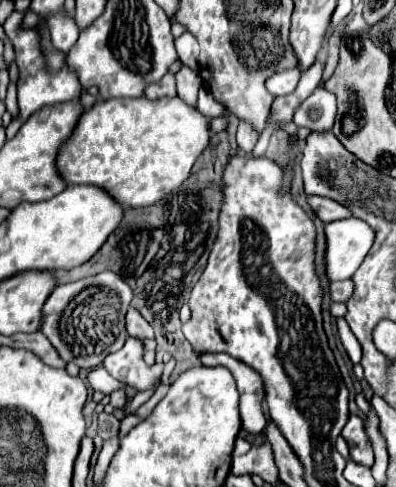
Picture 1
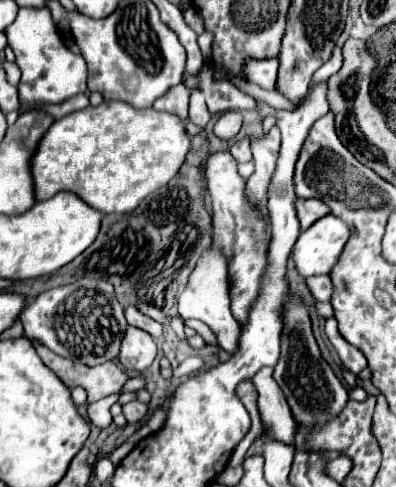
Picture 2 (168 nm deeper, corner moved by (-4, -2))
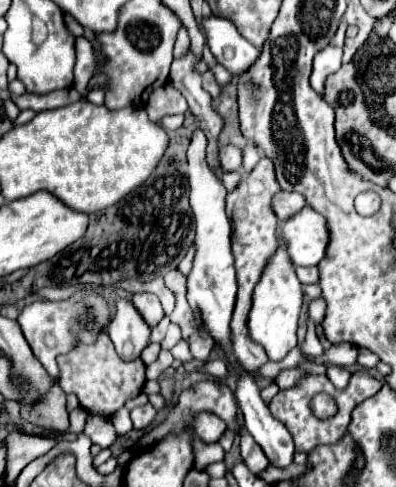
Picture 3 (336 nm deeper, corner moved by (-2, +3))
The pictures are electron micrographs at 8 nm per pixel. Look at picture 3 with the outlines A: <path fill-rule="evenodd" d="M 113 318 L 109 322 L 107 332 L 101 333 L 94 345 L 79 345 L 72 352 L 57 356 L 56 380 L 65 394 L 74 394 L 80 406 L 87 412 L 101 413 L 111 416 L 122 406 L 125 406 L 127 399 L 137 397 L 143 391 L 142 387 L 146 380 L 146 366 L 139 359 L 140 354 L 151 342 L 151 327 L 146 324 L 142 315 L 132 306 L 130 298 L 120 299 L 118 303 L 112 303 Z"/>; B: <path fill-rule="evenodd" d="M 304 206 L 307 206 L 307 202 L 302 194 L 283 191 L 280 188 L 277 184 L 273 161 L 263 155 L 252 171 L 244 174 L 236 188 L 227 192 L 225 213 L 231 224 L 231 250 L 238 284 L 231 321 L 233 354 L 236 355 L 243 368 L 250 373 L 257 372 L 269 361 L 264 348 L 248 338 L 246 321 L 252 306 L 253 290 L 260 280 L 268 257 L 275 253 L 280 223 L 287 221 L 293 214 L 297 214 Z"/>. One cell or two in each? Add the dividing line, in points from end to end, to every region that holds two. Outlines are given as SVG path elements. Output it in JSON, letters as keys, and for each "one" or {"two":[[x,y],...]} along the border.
{"A":{"two":[[106,332],[116,353],[121,358],[127,361],[138,359]]},"B":{"two":[[282,190],[271,201],[272,211],[280,222]]}}

